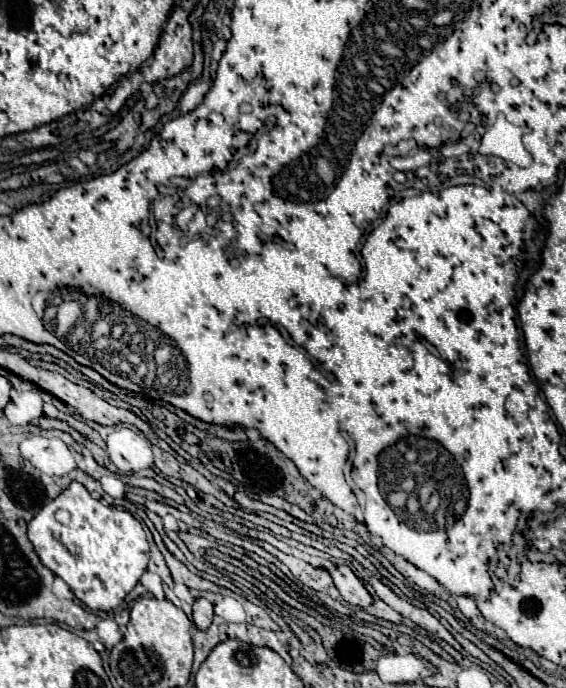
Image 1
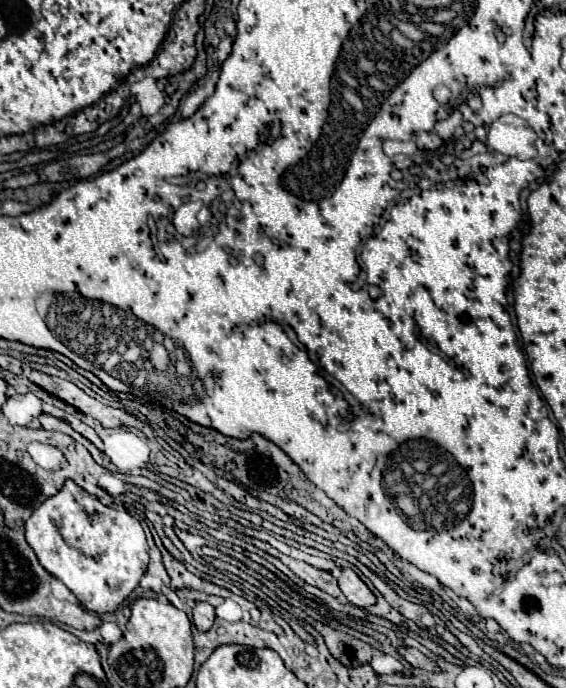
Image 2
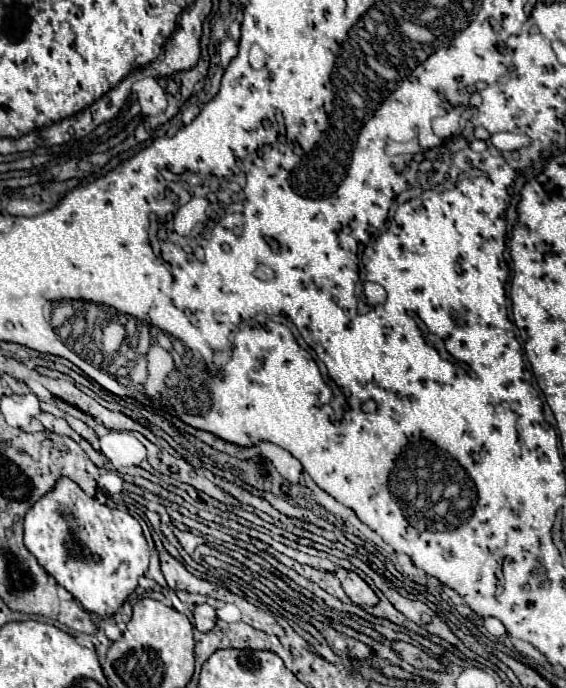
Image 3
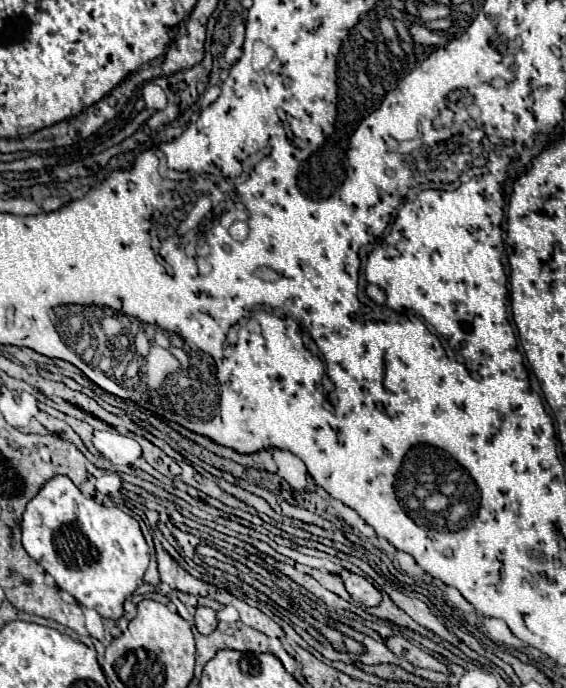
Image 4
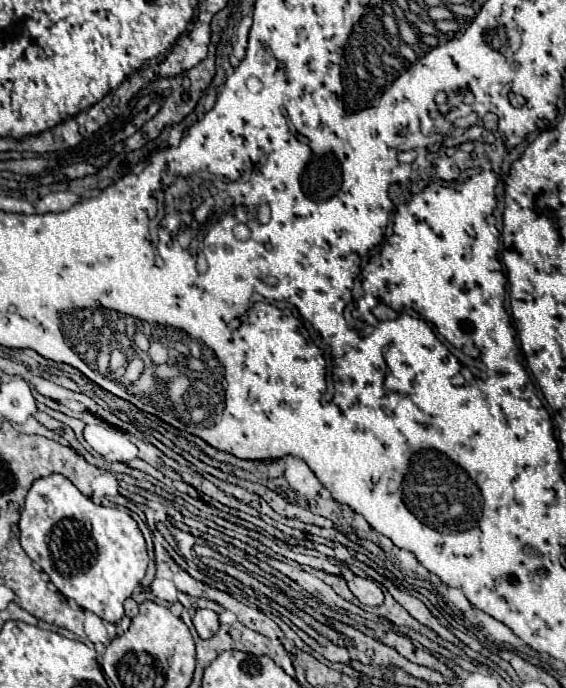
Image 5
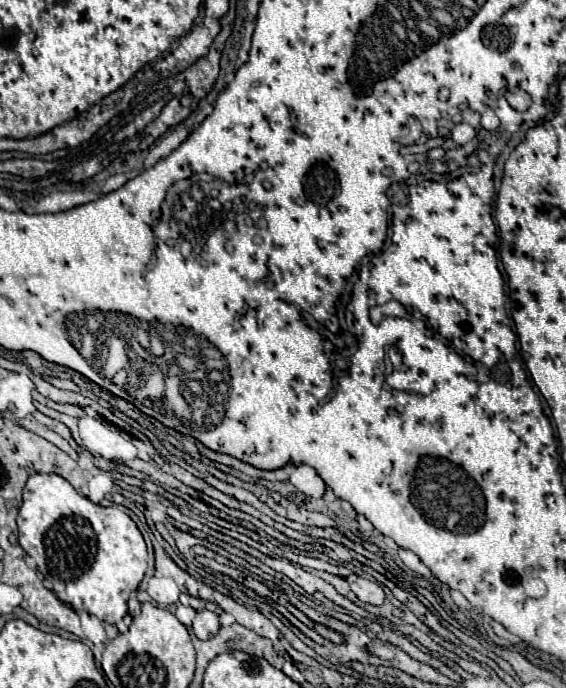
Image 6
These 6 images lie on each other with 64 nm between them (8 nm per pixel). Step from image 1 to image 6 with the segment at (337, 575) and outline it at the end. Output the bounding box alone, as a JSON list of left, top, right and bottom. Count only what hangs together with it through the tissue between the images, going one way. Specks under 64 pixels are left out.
[346,572,386,606]

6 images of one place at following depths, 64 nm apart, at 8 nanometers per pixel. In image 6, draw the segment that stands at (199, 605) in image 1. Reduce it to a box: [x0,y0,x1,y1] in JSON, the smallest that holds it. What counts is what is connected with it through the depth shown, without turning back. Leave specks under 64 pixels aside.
[192,610,220,640]

